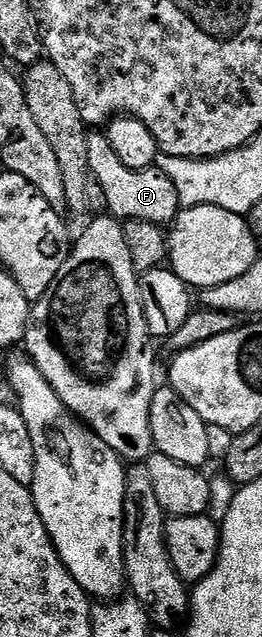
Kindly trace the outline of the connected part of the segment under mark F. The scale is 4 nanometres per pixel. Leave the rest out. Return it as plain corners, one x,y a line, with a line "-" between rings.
100,132
89,133
87,139
87,163
89,175
98,181
103,187
103,195
106,196
104,208
112,216
127,221
146,221
162,227
172,226
183,206
179,199
179,193
175,191
175,183
163,175
156,167
152,169
132,169
125,166
115,151
111,151
111,143

